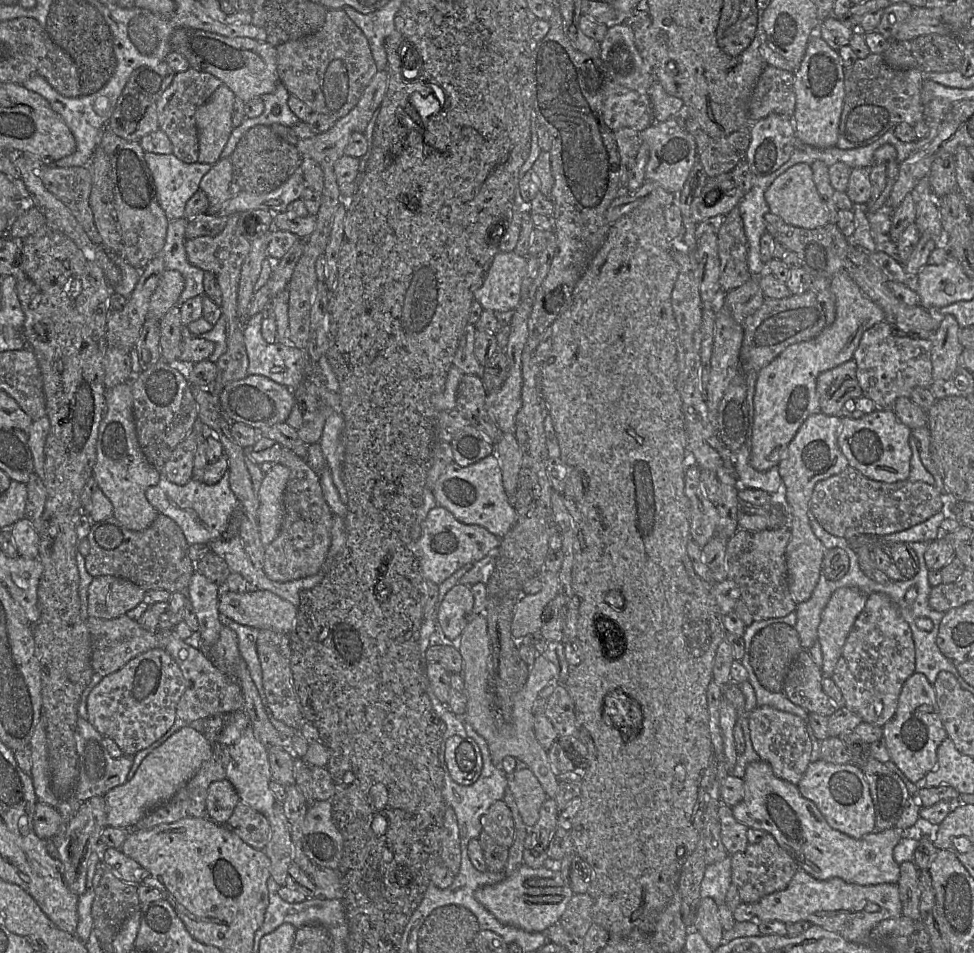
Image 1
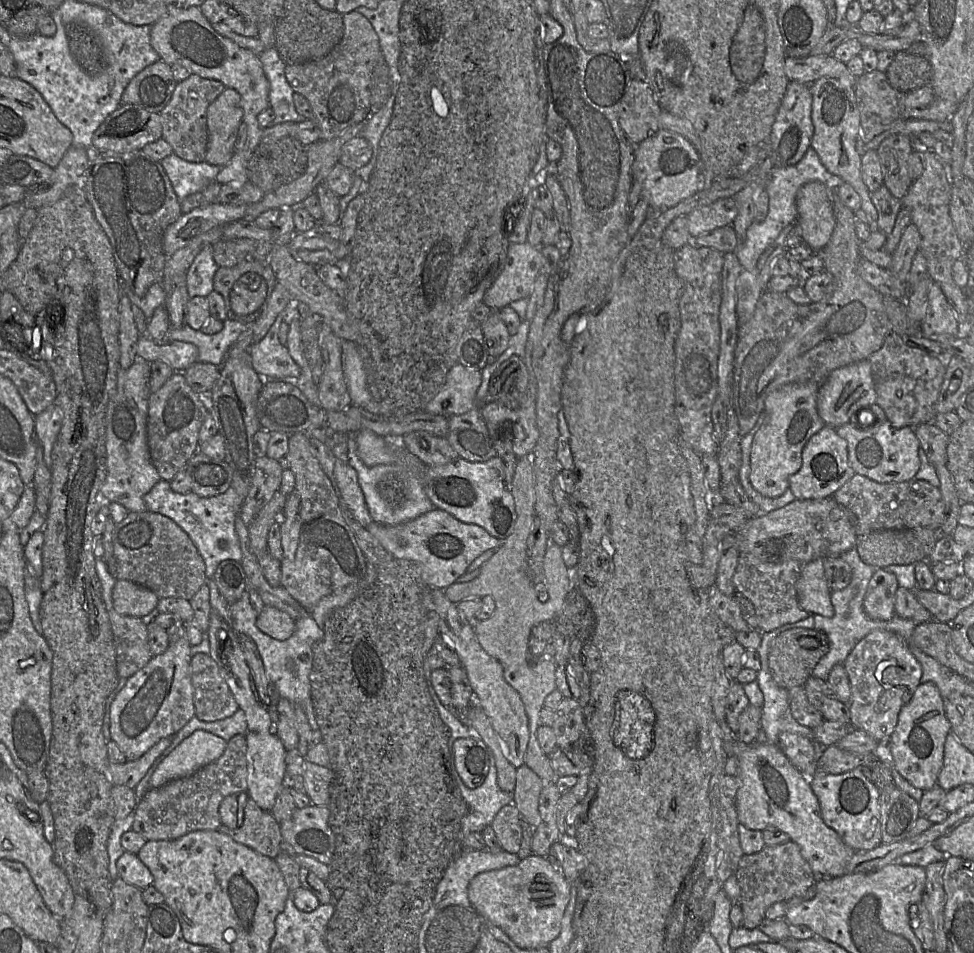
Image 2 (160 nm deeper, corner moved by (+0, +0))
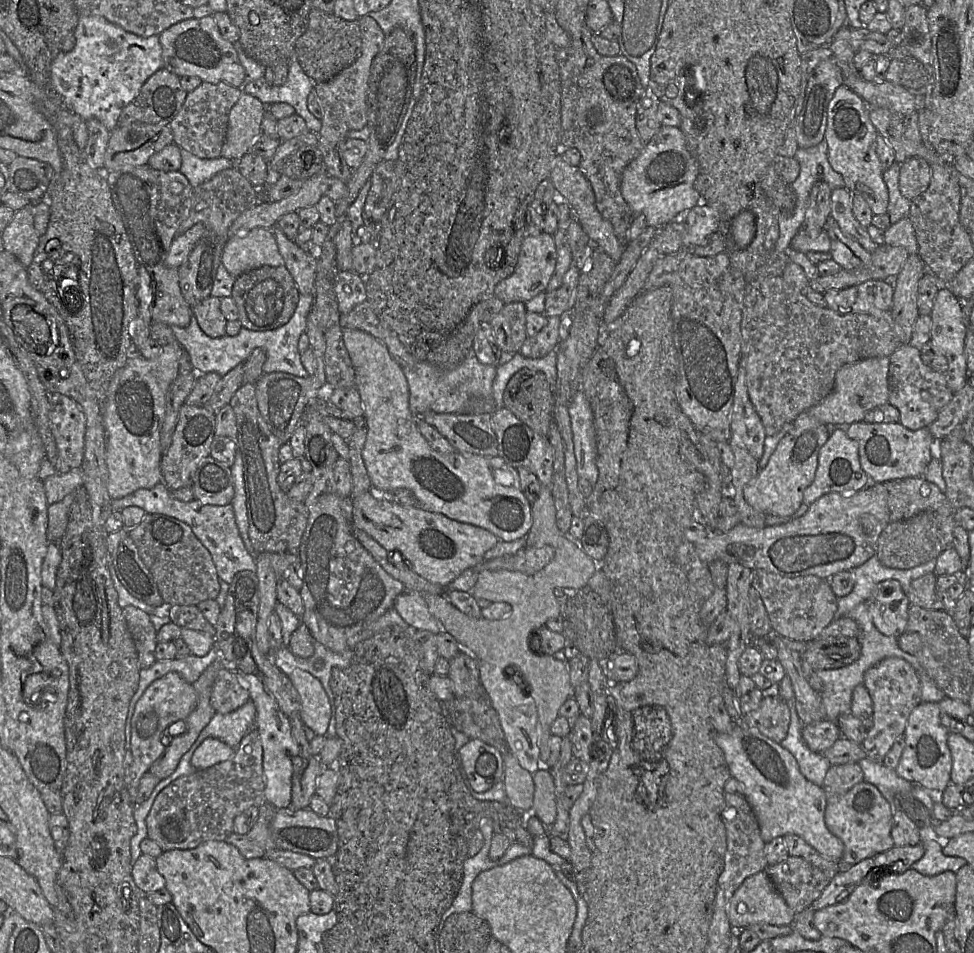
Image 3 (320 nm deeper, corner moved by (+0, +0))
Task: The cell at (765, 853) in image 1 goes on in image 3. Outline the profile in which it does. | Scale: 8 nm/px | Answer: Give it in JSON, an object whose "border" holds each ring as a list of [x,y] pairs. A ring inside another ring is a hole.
{"border":[[[791,855],[768,865],[765,872],[794,913],[810,907],[831,881],[804,858]]]}

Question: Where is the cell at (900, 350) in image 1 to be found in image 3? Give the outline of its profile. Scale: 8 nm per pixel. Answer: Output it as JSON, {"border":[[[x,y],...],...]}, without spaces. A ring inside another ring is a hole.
{"border":[[[901,344],[889,359],[888,403],[900,411],[899,423],[910,430],[929,428],[954,394],[948,386],[946,375],[927,366],[920,350],[909,344]]]}

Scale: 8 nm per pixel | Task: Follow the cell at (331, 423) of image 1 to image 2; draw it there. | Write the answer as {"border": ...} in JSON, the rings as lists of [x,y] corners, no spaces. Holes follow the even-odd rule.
{"border":[[[348,434],[347,436],[349,439],[348,464],[357,473],[372,521],[397,525],[414,520],[436,508],[428,498],[423,484],[426,466],[417,457],[408,453],[394,464],[368,467],[357,455],[355,435]]]}

